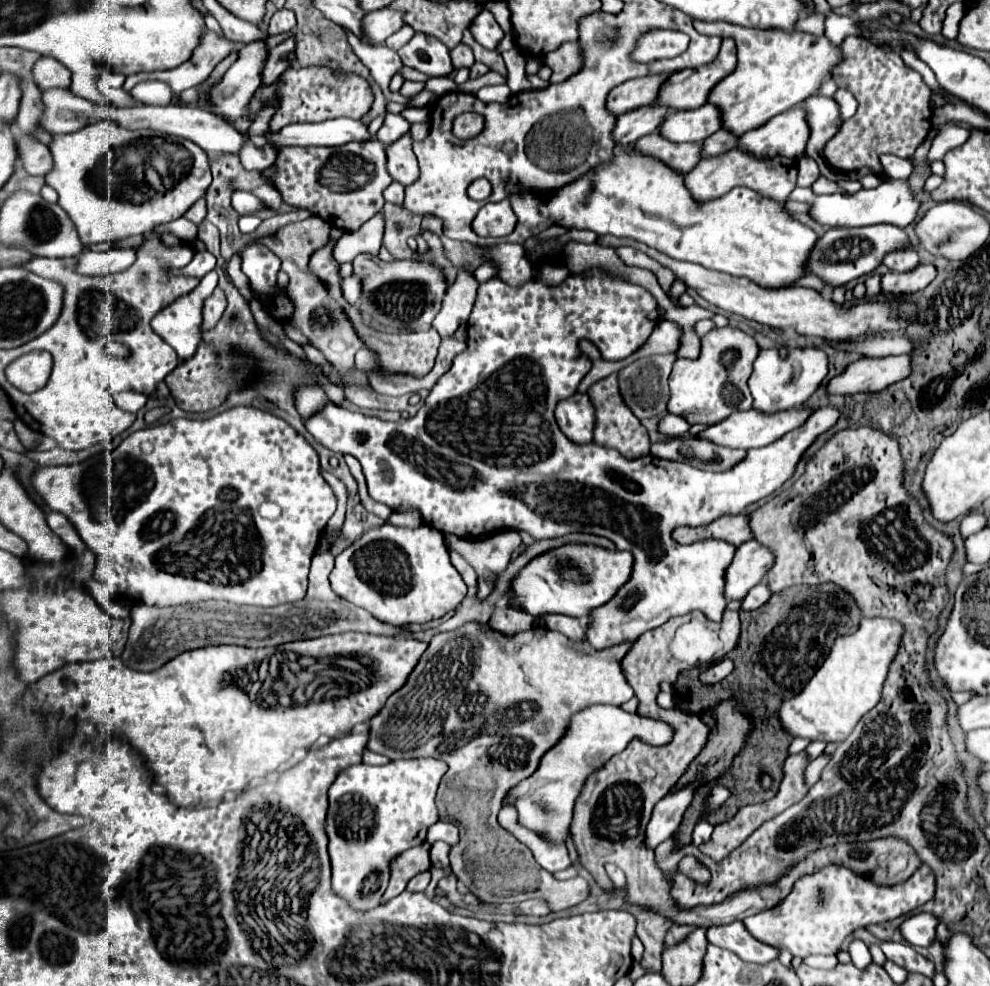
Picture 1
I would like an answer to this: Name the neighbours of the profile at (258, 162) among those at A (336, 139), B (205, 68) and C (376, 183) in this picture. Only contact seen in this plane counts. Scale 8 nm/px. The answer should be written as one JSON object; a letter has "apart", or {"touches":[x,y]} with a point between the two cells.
{"A":{"touches":[273,144]},"B":"apart","C":{"touches":[273,163]}}

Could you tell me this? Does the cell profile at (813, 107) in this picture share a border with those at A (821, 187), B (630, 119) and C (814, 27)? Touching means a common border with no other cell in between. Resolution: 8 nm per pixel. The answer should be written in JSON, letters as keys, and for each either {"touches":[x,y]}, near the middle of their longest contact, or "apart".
{"A":{"touches":[828,178]},"B":"apart","C":"apart"}

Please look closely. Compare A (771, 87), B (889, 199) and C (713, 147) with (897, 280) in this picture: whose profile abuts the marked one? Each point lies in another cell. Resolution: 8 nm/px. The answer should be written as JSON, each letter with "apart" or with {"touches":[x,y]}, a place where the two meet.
{"A":"apart","B":"apart","C":"apart"}

